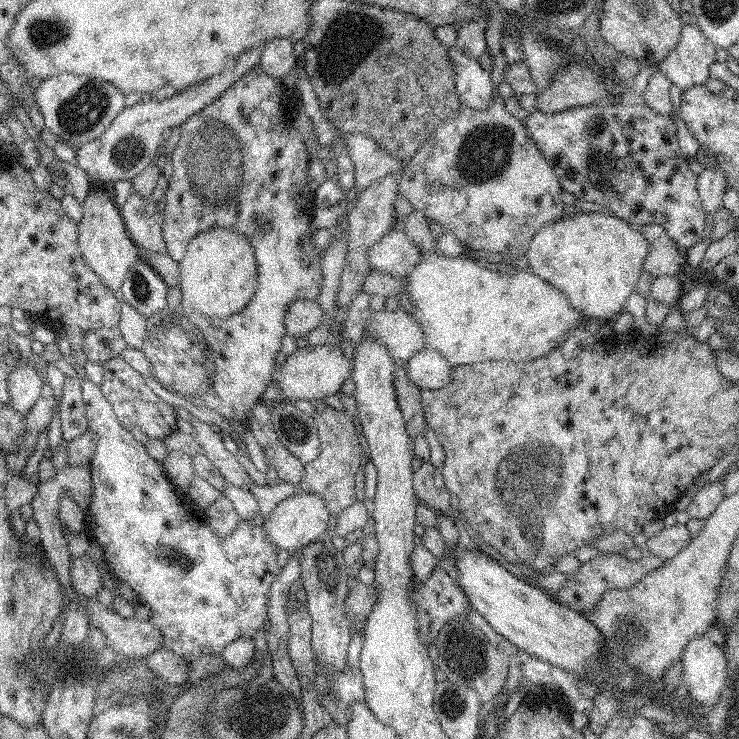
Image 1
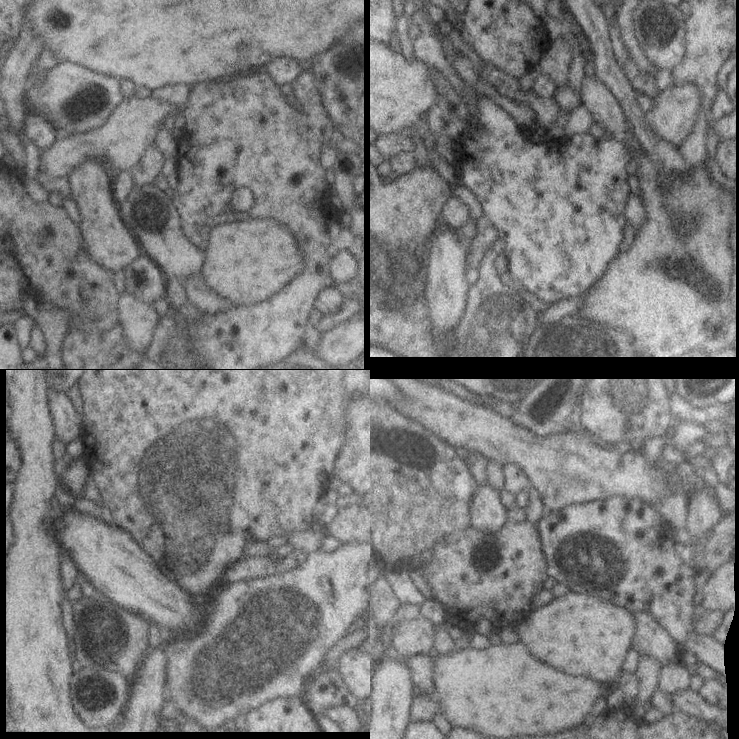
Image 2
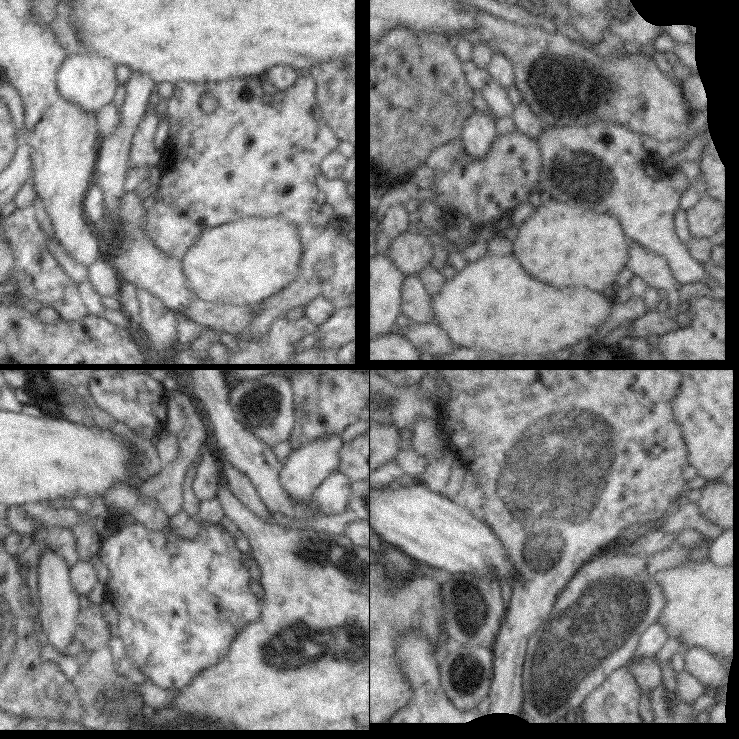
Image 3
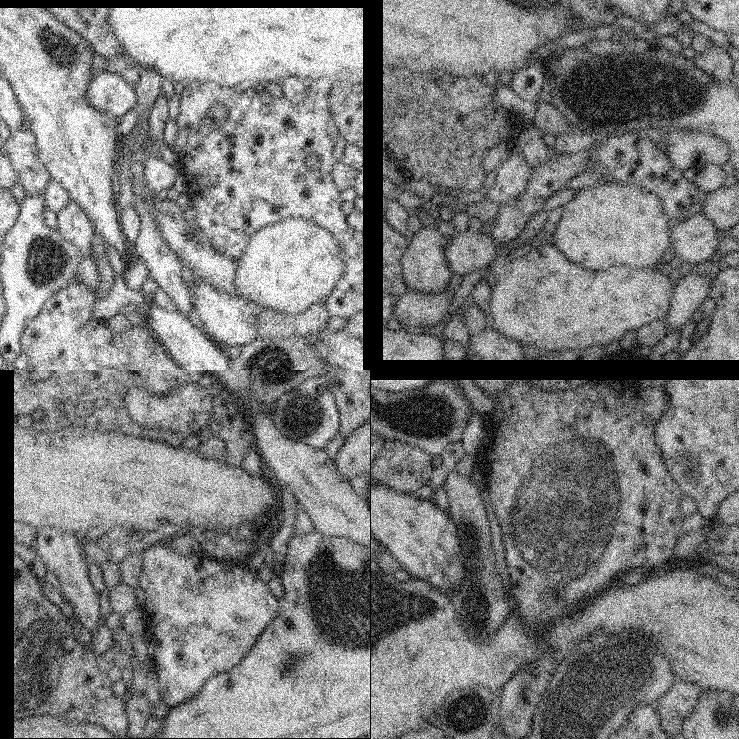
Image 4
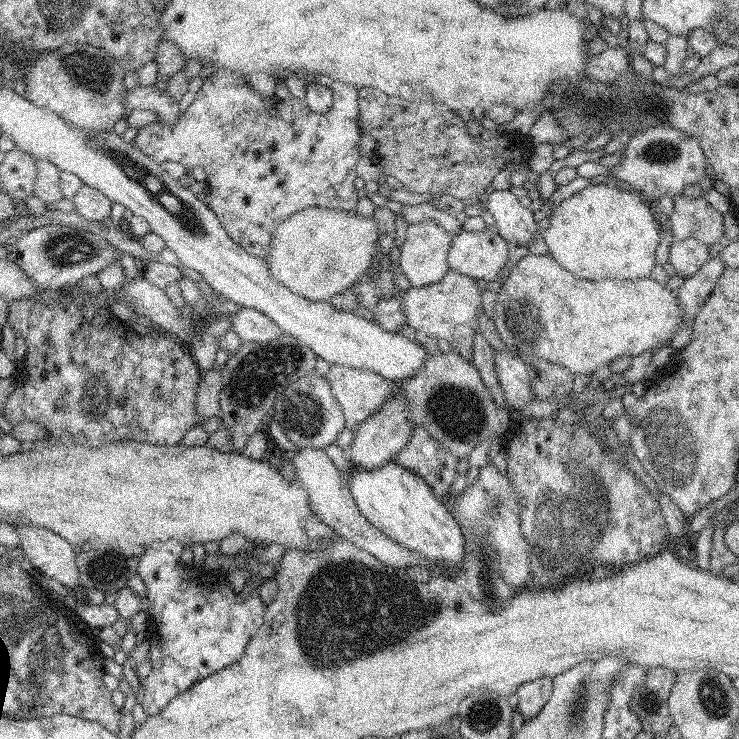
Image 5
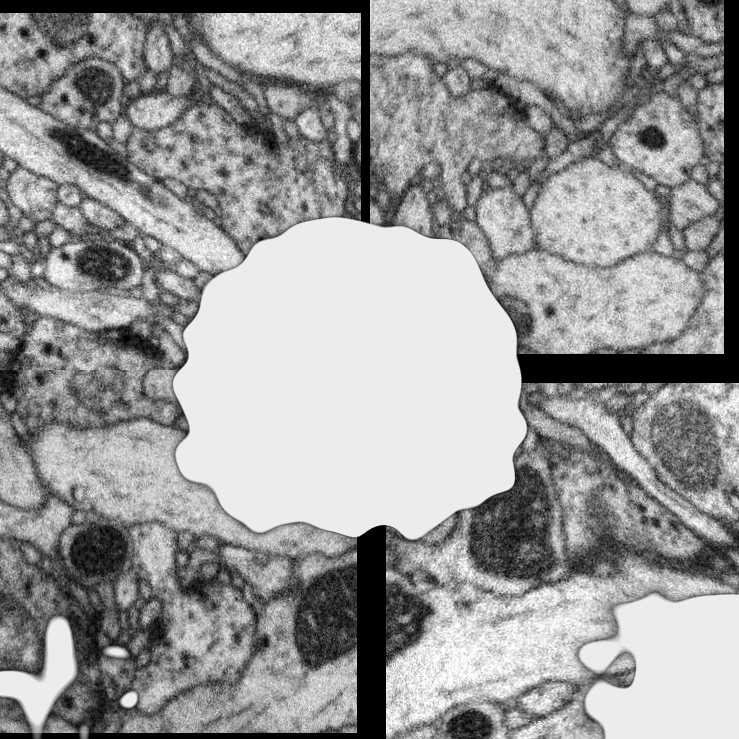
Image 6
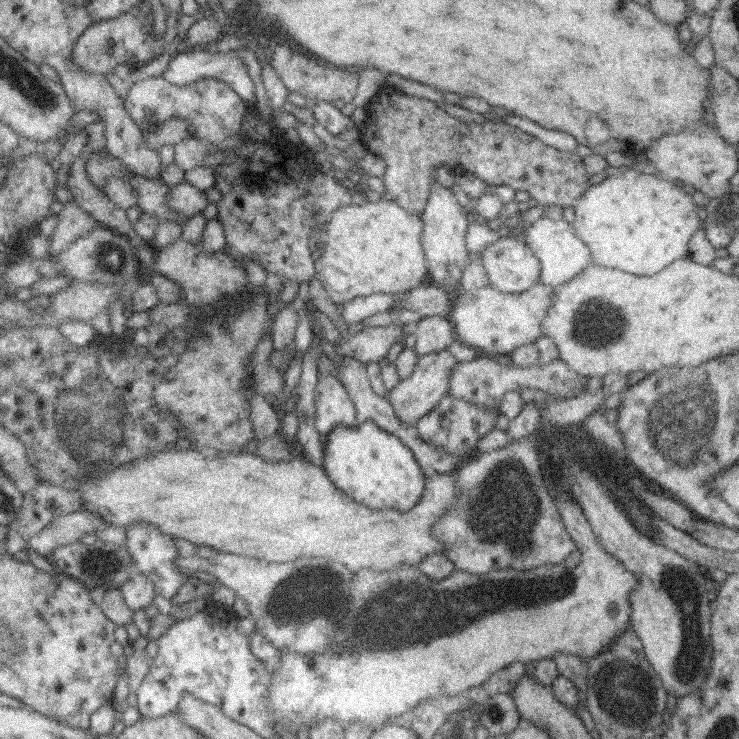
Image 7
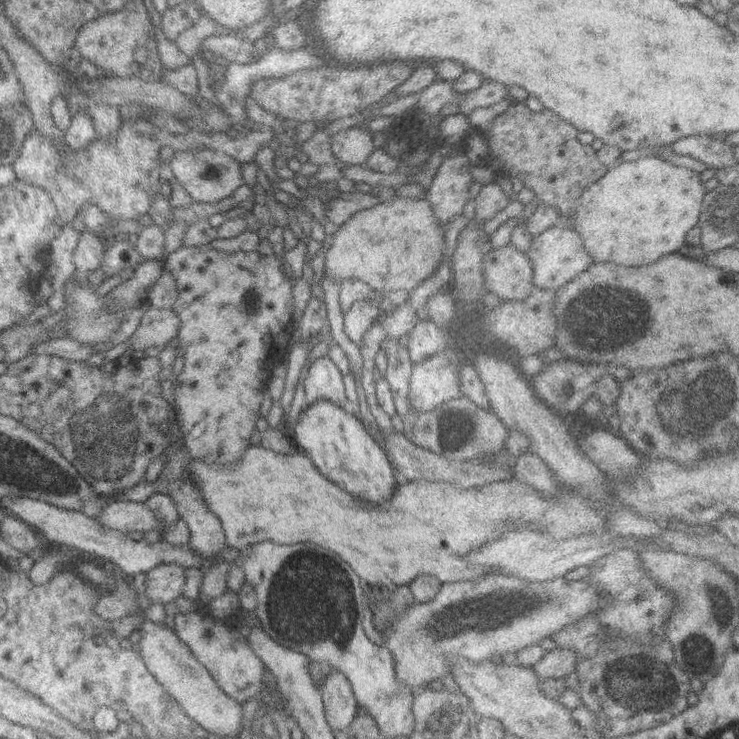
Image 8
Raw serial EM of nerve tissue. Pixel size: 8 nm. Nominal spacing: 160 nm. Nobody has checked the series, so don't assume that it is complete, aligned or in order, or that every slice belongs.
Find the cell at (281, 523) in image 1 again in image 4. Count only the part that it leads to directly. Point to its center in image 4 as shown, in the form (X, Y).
(363, 453)

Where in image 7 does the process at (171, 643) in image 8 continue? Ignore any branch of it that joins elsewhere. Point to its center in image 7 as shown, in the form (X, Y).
(210, 721)

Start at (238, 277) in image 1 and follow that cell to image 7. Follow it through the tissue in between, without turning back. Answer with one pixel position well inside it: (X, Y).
(375, 249)

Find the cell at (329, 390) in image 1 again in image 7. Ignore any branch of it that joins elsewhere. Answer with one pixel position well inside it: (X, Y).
(497, 324)

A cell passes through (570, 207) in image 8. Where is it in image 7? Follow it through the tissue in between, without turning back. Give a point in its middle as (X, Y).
(410, 136)

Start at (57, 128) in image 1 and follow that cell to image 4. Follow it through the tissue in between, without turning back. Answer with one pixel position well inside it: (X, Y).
(109, 92)

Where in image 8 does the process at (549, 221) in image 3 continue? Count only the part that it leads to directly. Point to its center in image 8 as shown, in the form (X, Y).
(637, 213)

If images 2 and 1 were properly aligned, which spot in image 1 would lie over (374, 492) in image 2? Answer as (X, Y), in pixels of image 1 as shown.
(369, 97)

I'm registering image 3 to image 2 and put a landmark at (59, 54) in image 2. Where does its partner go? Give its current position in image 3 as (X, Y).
(52, 44)

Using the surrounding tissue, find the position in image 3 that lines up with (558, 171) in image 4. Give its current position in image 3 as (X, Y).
(525, 167)

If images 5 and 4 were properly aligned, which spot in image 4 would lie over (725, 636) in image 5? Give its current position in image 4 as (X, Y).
(736, 645)

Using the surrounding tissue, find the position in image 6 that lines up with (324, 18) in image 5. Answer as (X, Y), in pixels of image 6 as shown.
(293, 30)

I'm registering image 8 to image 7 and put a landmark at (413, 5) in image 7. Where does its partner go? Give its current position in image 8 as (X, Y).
(444, 3)

